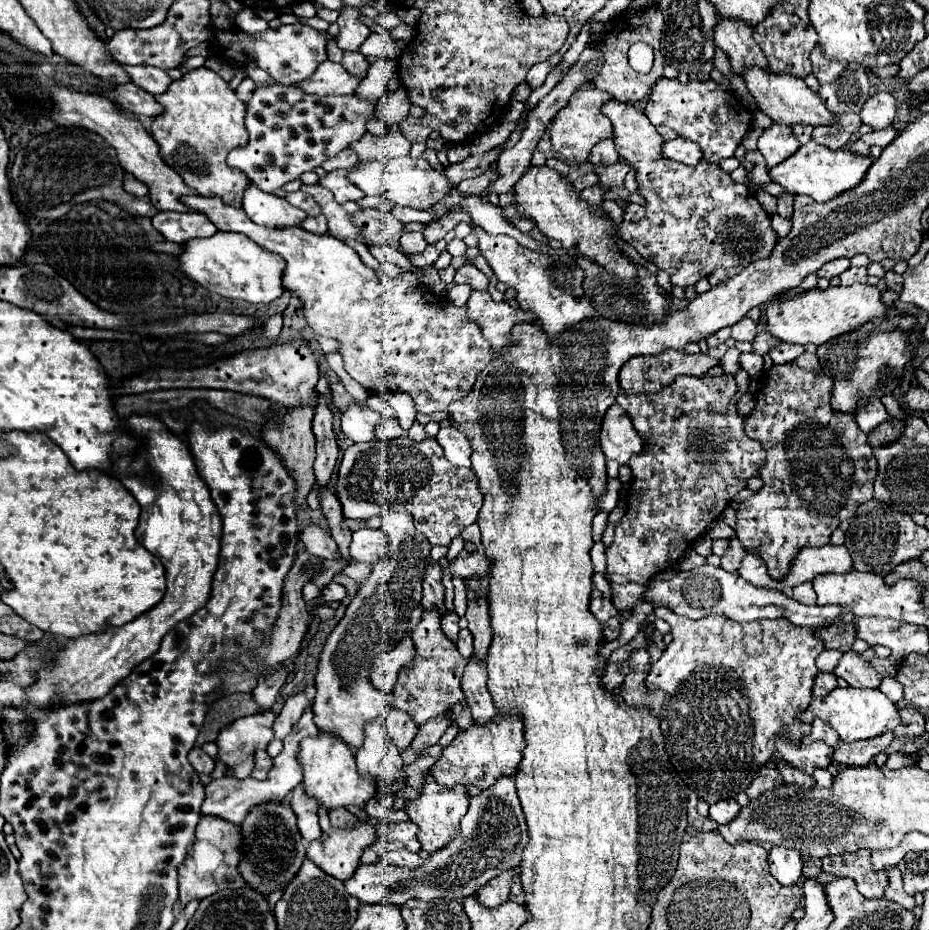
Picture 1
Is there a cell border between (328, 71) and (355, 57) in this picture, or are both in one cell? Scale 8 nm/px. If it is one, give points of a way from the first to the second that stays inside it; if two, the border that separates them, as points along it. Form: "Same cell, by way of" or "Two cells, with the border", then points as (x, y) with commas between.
Two cells, with the border (341, 63), (349, 72), (352, 72), (354, 75), (364, 77)

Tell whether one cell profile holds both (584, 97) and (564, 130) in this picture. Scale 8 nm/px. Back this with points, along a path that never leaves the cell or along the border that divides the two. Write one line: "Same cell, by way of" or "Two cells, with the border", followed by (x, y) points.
Same cell, by way of (574, 113)

